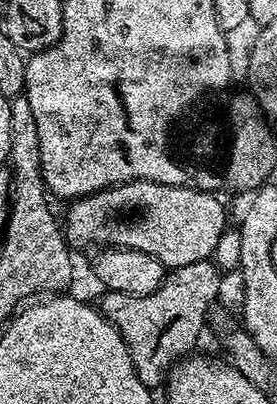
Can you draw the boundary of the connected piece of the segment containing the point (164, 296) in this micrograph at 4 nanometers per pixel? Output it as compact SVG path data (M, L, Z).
M207 260L173 267L162 279L162 285L151 294L125 294L115 290L103 293L100 303L102 315L120 332L134 361L138 379L145 386L161 387L170 373L170 367L197 347L194 345L202 329L207 329L208 315L219 301L221 277L223 275L218 267Z

